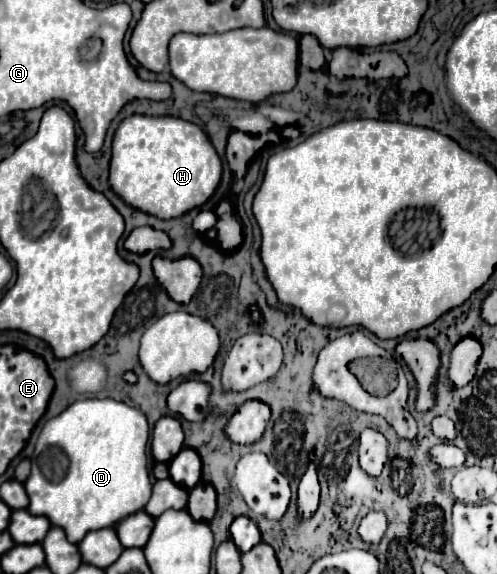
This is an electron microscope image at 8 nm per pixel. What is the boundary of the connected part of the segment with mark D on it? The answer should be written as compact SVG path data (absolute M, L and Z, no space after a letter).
M84 398L70 404L62 414L50 418L38 436L32 474L24 482L24 488L30 496L28 510L34 516L46 516L52 526L64 528L72 544L78 544L84 534L92 530L116 526L122 518L142 510L148 502L152 490L146 460L148 438L148 420L138 408L114 398Z

